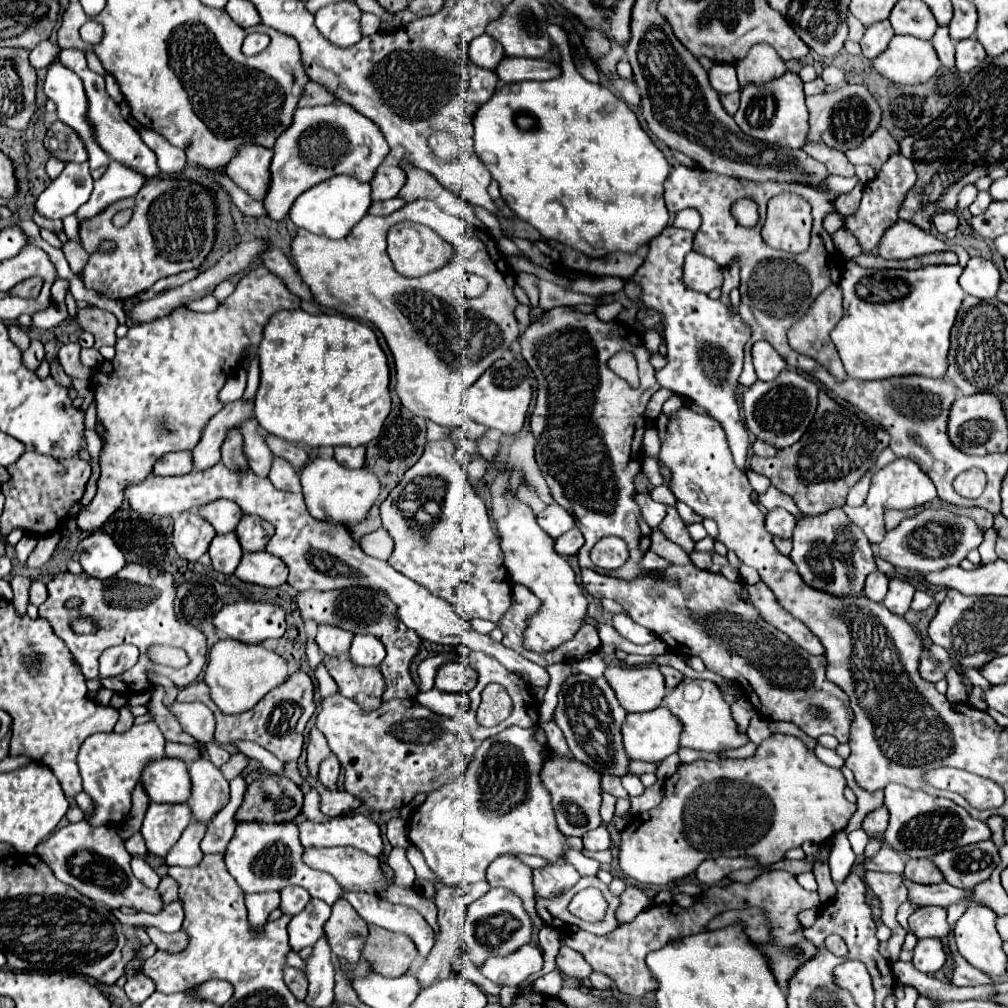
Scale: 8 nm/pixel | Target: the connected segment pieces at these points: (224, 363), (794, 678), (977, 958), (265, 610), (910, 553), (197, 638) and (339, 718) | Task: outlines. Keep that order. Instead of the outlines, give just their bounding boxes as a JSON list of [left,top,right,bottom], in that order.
[[78,265,302,533],[582,565,852,743],[956,905,1006,977],[214,601,286,643],[878,509,984,573],[40,563,206,695],[316,693,476,811]]

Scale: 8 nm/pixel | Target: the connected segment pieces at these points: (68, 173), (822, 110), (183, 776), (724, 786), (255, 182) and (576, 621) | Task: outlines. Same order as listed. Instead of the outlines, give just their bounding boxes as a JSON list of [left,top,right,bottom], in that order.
[[36,163,92,219],[806,85,882,151],[142,759,192,803],[620,733,856,887],[224,145,272,201],[496,491,586,651]]

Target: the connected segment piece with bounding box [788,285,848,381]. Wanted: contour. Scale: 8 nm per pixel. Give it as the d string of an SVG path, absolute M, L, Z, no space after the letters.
M832 285L830 289L826 289L826 293L822 293L818 297L818 301L814 301L814 305L810 307L810 313L806 313L806 317L802 317L800 321L796 321L792 325L792 329L788 331L788 343L794 351L812 357L814 361L818 361L826 371L830 371L830 375L834 375L838 381L846 381L848 375L842 369L842 361L838 357L838 351L834 349L834 343L830 339L830 331L834 329L834 325L842 319L844 315L844 307L842 307L842 291L838 285Z

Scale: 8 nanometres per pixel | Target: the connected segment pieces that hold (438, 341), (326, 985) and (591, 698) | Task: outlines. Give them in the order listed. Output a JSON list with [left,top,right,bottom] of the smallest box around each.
[[290,199,520,431],[304,935,334,1007],[554,673,630,777]]

